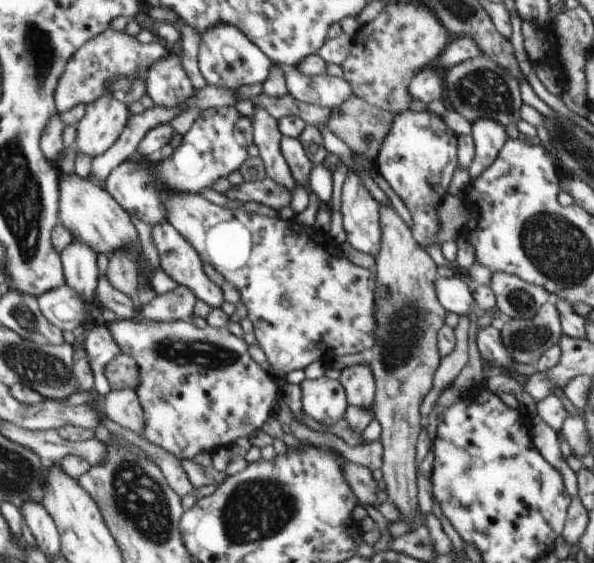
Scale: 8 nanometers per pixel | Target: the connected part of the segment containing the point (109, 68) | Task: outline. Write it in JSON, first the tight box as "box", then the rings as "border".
{"box":[56,27,170,113],"border":[[[109,27],[107,31],[93,38],[80,51],[77,51],[73,60],[69,62],[67,71],[62,76],[60,86],[56,92],[58,109],[61,113],[68,112],[79,106],[79,104],[90,105],[95,100],[103,98],[108,92],[105,86],[121,74],[129,76],[133,81],[144,80],[147,82],[149,68],[155,62],[167,58],[169,54],[170,51],[167,50],[167,46],[163,46],[157,40],[143,44],[143,42],[137,40],[136,36]]]}

